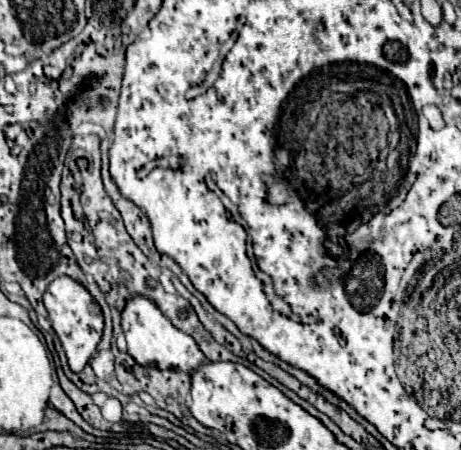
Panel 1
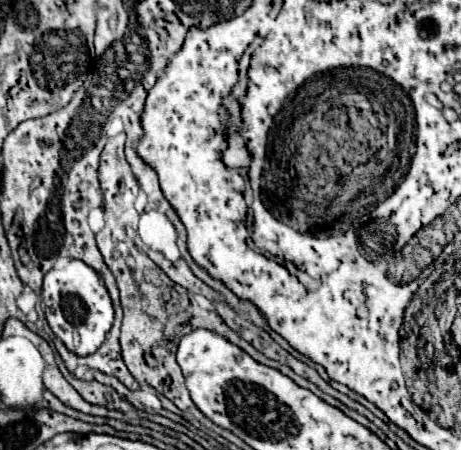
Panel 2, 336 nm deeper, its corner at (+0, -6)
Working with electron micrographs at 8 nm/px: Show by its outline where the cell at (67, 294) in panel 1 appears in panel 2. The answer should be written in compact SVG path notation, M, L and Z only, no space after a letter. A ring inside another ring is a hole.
M70 260L66 268L60 268L60 270L52 268L44 276L42 302L46 304L44 312L52 332L76 356L94 354L106 340L106 334L110 332L114 322L112 300L108 296L108 290L102 278L82 260Z

